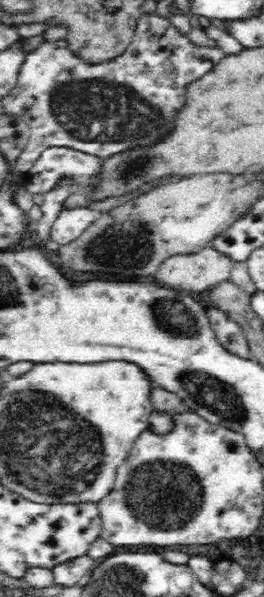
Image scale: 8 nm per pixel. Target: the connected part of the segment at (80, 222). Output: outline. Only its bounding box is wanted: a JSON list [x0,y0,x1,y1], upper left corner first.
[50,207,98,246]

